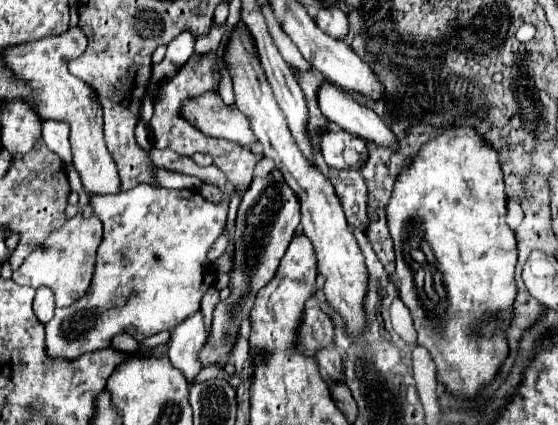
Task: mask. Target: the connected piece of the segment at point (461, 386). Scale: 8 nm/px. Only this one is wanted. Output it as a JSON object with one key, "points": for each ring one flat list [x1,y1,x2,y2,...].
{"points":[[444,128,444,132,440,132,440,136,436,136,436,140,430,140,428,144,424,144,424,148,420,148,420,152,412,158,412,164,408,164,408,168,404,168,404,172,400,172,400,176,396,176,392,196,386,204,386,220,388,220,388,228,390,228,390,236,394,240,394,252,396,252,396,274,400,278,398,296,410,310,410,316,412,316,412,322,414,322,414,328,418,334,418,344,428,348,432,360,436,362,438,380,448,390,452,390,460,398,474,398,476,392,496,376,500,364,504,362,504,358,508,354,508,344,506,344,506,336,502,332,496,332,492,338,484,338,480,334,474,334,470,324,488,312,500,314,508,322,510,310,512,310,512,304,516,298,516,282,514,282,516,240,514,240,512,228,506,224,506,192,504,192,502,170,500,170,496,152,488,150,488,144,484,144,484,140,480,140,480,136,476,136,476,132,472,132,472,128]]}

